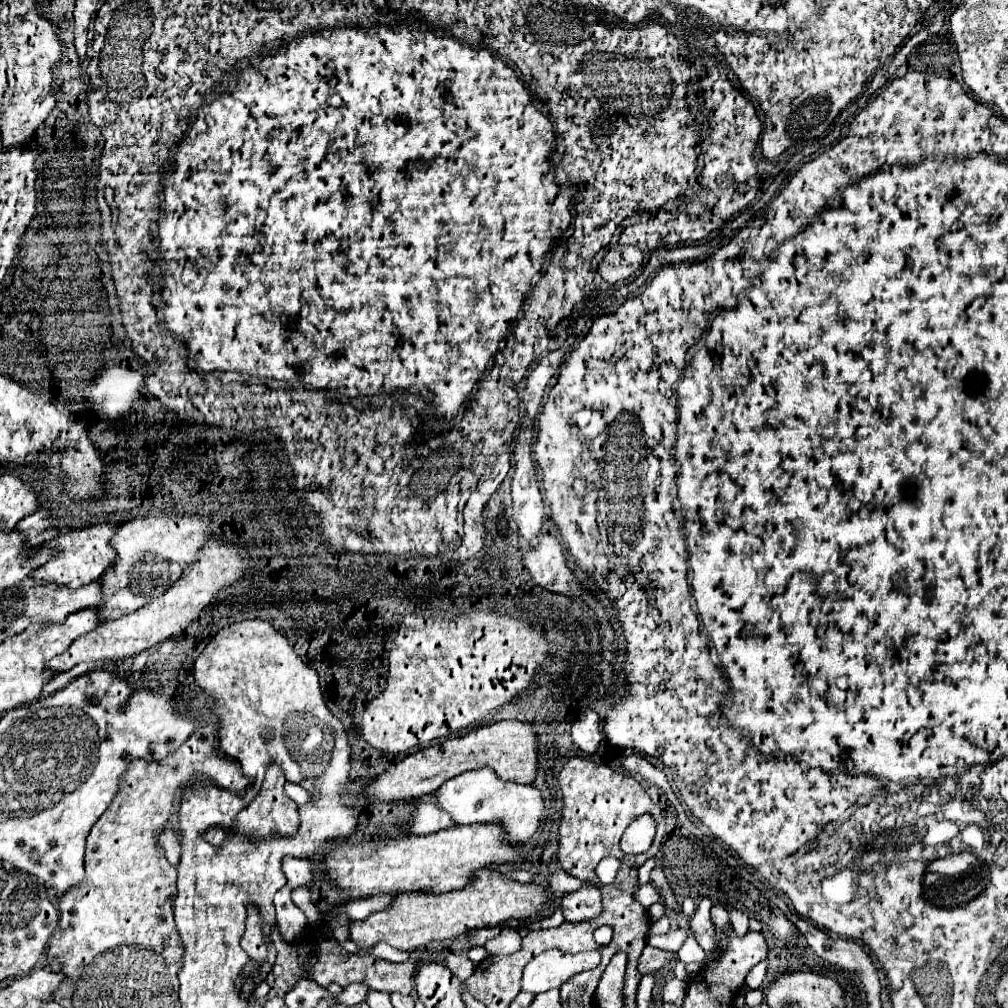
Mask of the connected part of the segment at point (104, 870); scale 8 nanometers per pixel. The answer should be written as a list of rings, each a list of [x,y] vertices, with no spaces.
[[[216,725],[200,727],[184,745],[160,761],[134,759],[128,765],[120,791],[88,835],[84,883],[72,887],[60,899],[60,923],[48,945],[50,969],[66,975],[52,995],[58,1003],[66,1003],[72,987],[80,983],[80,975],[100,955],[108,955],[116,947],[152,947],[156,951],[156,943],[168,939],[168,915],[172,915],[176,897],[176,867],[168,863],[158,835],[170,825],[174,809],[170,795],[176,795],[182,783],[200,775],[230,791],[242,791],[248,785],[240,765],[218,753]]]

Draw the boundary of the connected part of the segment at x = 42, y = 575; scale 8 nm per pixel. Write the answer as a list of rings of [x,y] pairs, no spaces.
[[[98,523],[98,525],[90,525],[84,529],[72,529],[68,533],[58,535],[52,545],[60,547],[60,553],[54,561],[48,561],[46,565],[38,567],[36,571],[32,571],[32,579],[36,579],[38,583],[46,585],[46,583],[56,583],[56,585],[66,585],[72,589],[78,589],[82,585],[88,585],[96,579],[102,577],[102,573],[106,569],[112,567],[112,563],[116,561],[116,551],[110,545],[110,539],[114,537],[114,533],[118,531],[120,523]]]

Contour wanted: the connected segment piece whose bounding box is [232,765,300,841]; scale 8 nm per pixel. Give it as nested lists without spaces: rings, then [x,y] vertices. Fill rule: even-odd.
[[[270,765],[268,771],[266,771],[266,777],[264,777],[264,783],[258,791],[258,795],[252,799],[252,803],[248,807],[244,807],[236,819],[232,821],[234,823],[234,829],[242,835],[242,837],[248,837],[250,841],[262,841],[266,837],[272,837],[272,835],[280,835],[280,837],[292,837],[298,833],[298,827],[300,827],[300,815],[298,815],[298,805],[286,797],[284,793],[284,773],[278,765]]]

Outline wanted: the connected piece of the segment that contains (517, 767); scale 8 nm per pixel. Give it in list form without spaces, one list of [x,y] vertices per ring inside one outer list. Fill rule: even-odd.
[[[496,721],[492,725],[480,727],[478,731],[470,731],[462,737],[446,739],[438,745],[420,749],[400,763],[392,765],[388,771],[380,773],[378,779],[364,791],[370,795],[370,801],[398,801],[410,797],[422,797],[426,793],[434,793],[444,781],[478,767],[492,767],[502,779],[518,781],[518,783],[534,783],[538,773],[538,757],[540,743],[538,733],[534,731],[534,723],[530,721]]]

